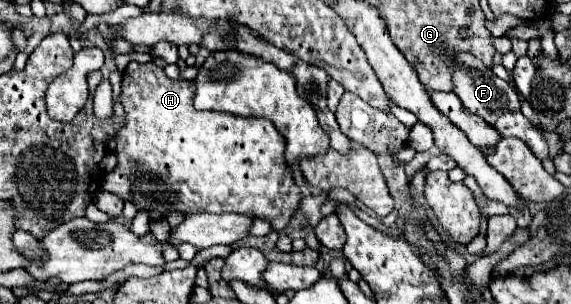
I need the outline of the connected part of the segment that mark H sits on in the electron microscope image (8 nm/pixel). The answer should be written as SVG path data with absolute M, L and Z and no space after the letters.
M130 62L124 70L124 78L122 78L122 104L126 110L126 126L124 130L120 130L120 134L116 134L116 158L118 164L112 172L106 174L104 178L104 190L120 196L122 200L128 200L136 206L138 212L148 212L150 220L160 220L162 216L174 212L180 212L184 216L188 214L198 214L198 212L244 212L244 214L252 214L256 218L264 218L272 224L274 230L284 230L286 224L290 222L292 214L298 208L300 202L300 190L292 180L292 172L284 160L284 136L274 128L274 124L270 120L264 118L240 118L240 116L230 116L224 112L198 112L192 106L192 82L188 80L170 80L164 70L160 66L156 66L154 62L148 64L138 64L138 62Z

